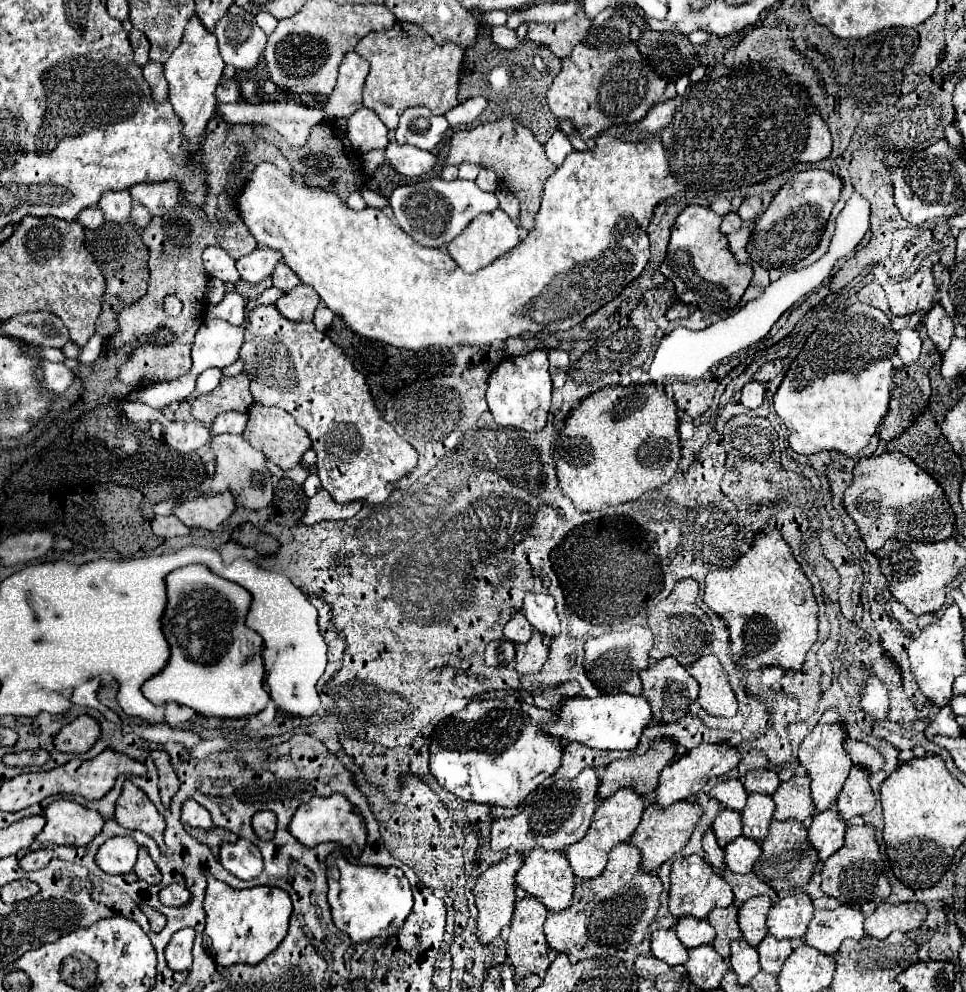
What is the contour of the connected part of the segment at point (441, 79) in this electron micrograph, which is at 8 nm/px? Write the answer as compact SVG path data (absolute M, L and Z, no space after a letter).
M397 21L387 31L367 33L365 39L361 39L359 45L355 47L355 53L359 53L371 65L371 71L365 81L363 105L367 109L373 109L387 129L395 129L401 113L411 105L425 105L435 115L445 115L449 109L457 105L457 85L459 85L459 75L461 75L461 63L465 57L465 51L459 45L449 43L449 41L437 43L419 25L409 23L409 21Z

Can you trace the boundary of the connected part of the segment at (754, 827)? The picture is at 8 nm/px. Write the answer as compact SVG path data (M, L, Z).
M751 793L747 797L747 805L741 811L743 821L743 835L753 841L763 841L767 837L769 823L773 819L773 799L769 795Z

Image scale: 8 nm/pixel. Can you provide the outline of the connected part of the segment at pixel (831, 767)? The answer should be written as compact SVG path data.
M827 709L817 727L803 739L799 747L799 763L807 769L807 775L811 777L811 799L815 805L815 813L831 809L831 803L839 797L843 783L851 771L851 759L847 753L843 753L845 739L847 731L845 725L839 721L839 711Z

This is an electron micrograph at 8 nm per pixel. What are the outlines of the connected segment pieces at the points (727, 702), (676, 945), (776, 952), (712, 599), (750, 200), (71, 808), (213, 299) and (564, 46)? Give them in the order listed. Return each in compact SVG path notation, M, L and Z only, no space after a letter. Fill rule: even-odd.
M707 655L697 659L689 667L689 675L701 685L699 705L713 717L733 717L737 713L735 693L729 685L729 677L717 657Z
M659 929L651 933L651 955L665 961L667 965L683 965L689 957L687 947L681 945L671 929Z
M765 935L765 939L759 943L757 953L759 953L759 963L765 973L777 975L779 969L783 967L783 961L791 955L791 941L779 941L771 935Z
M777 531L757 539L731 567L711 571L705 577L703 601L727 621L729 655L745 671L769 665L785 671L801 671L807 651L817 641L813 587ZM753 625L759 629L749 629Z
M747 197L747 199L741 203L737 215L739 215L743 221L751 221L751 219L755 219L755 217L759 215L759 211L761 211L761 197Z
M59 799L45 809L47 825L37 835L37 841L57 843L57 845L87 845L103 829L105 819L75 801Z
M209 279L209 283L207 283L207 301L211 305L215 305L215 303L223 301L223 297L225 297L225 283L219 281L219 279Z
M579 9L579 13L575 13L571 19L565 19L559 23L529 21L527 27L529 27L529 33L527 33L529 41L549 47L555 53L555 57L563 59L573 51L575 45L585 41L591 29L591 19L585 15L583 9Z

